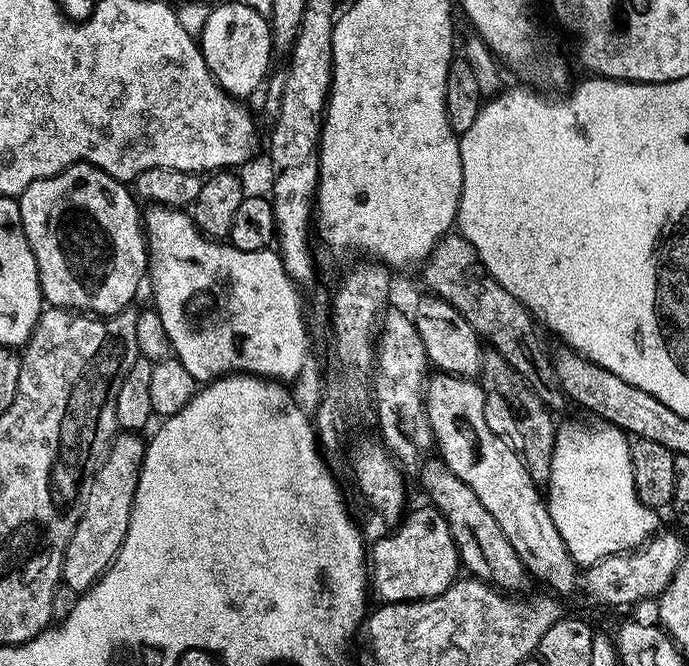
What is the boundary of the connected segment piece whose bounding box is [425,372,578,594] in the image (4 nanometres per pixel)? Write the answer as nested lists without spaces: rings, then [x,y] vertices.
[[[433,373],[425,385],[425,408],[435,447],[438,452],[440,450],[439,455],[444,464],[448,465],[462,482],[466,482],[474,490],[482,506],[490,511],[494,520],[498,522],[498,526],[502,527],[502,532],[506,534],[510,546],[514,546],[514,550],[520,555],[520,560],[529,573],[548,583],[553,588],[549,588],[553,593],[570,592],[575,586],[577,589],[578,565],[573,560],[570,550],[566,550],[566,542],[562,542],[562,536],[552,522],[547,501],[543,498],[539,485],[530,478],[529,471],[518,458],[517,452],[504,439],[498,437],[498,434],[494,434],[490,426],[486,425],[488,399],[483,385],[469,377]]]

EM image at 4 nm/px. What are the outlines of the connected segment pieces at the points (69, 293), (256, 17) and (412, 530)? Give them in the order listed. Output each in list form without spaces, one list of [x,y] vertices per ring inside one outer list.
[[[81,162],[70,165],[66,170],[54,174],[50,178],[42,178],[41,180],[30,182],[30,186],[26,186],[26,190],[20,193],[18,199],[20,201],[20,217],[22,218],[24,233],[38,266],[40,289],[45,301],[51,307],[71,308],[85,314],[106,317],[112,316],[115,312],[123,312],[131,305],[128,303],[135,298],[136,291],[140,288],[140,283],[145,283],[146,280],[146,273],[148,271],[148,241],[142,227],[142,208],[139,208],[141,205],[138,203],[137,197],[130,191],[127,183],[116,180],[110,174],[106,174],[102,169],[96,168],[92,164]]]
[[[242,2],[215,5],[206,19],[198,43],[213,78],[231,96],[248,98],[244,96],[250,95],[260,83],[260,87],[265,83],[274,49],[269,17],[258,14],[258,10],[250,10],[250,6]]]
[[[431,506],[416,508],[407,513],[395,525],[390,536],[384,536],[370,548],[370,588],[377,601],[385,604],[412,603],[415,600],[426,600],[444,593],[454,584],[462,570],[460,555],[450,532],[446,518],[437,513]]]

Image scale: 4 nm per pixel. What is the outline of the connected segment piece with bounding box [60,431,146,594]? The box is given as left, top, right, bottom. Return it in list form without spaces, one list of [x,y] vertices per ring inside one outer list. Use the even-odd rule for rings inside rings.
[[[121,431],[109,444],[104,461],[100,463],[98,474],[90,486],[84,513],[66,546],[60,575],[62,583],[76,593],[83,594],[96,585],[120,553],[126,530],[130,526],[140,469],[144,466],[146,444],[140,438],[137,433]]]

